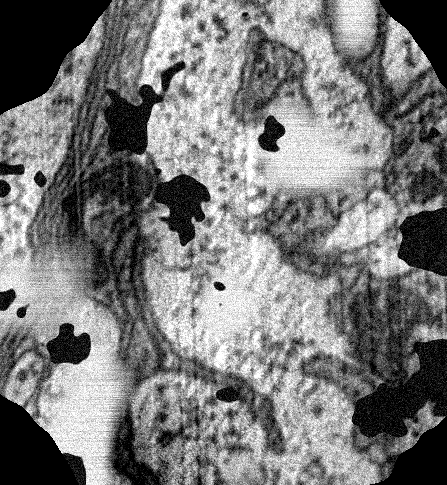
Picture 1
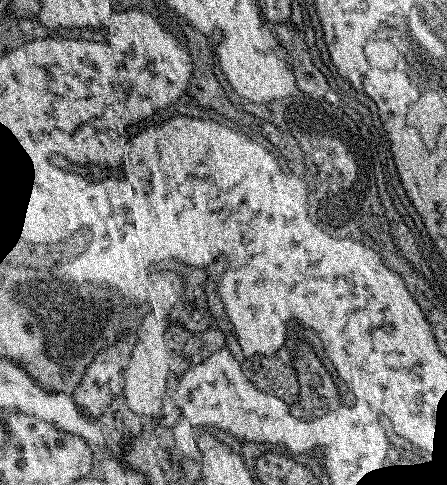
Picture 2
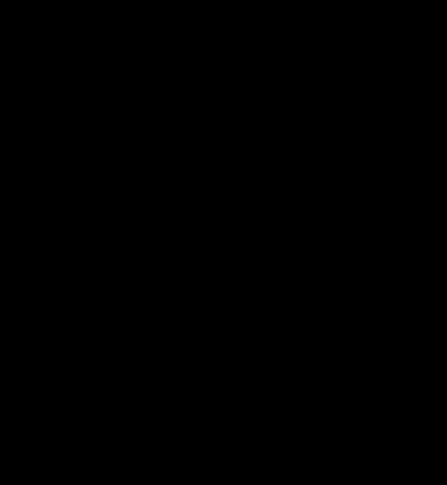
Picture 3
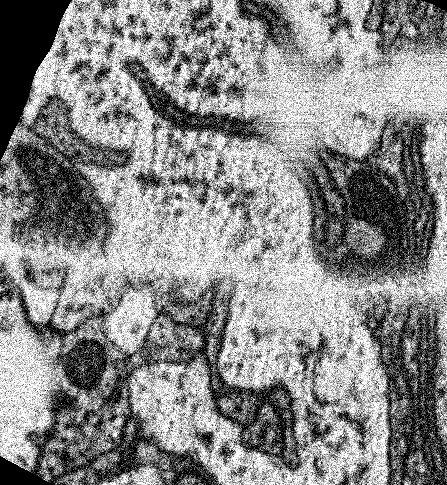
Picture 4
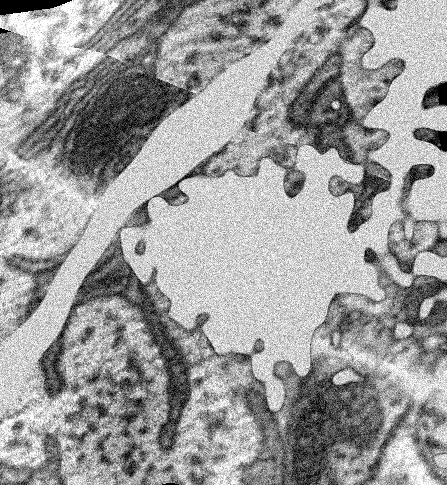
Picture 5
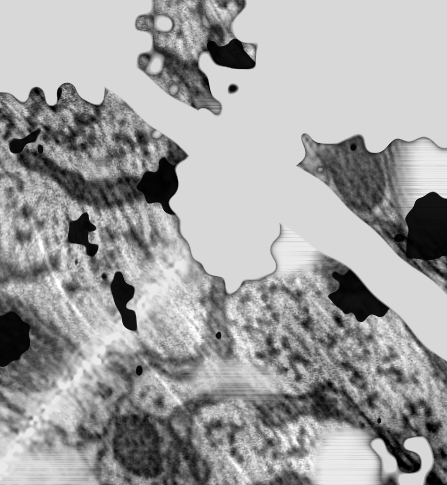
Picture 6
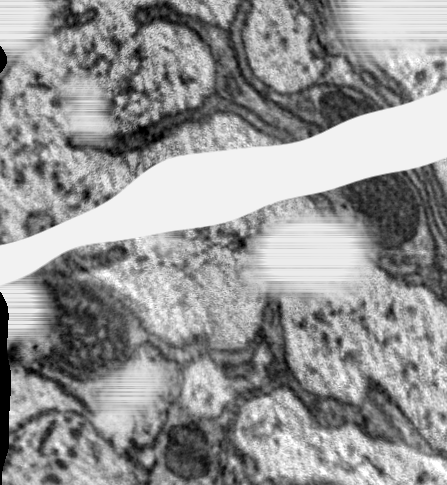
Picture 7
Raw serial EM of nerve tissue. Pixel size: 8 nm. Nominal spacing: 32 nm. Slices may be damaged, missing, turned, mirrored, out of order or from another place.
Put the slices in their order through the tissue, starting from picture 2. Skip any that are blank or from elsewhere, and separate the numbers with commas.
2, 1, 4, 5, 7, 6

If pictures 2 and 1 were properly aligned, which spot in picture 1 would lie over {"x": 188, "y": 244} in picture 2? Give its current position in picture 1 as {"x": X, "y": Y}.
{"x": 260, "y": 261}

